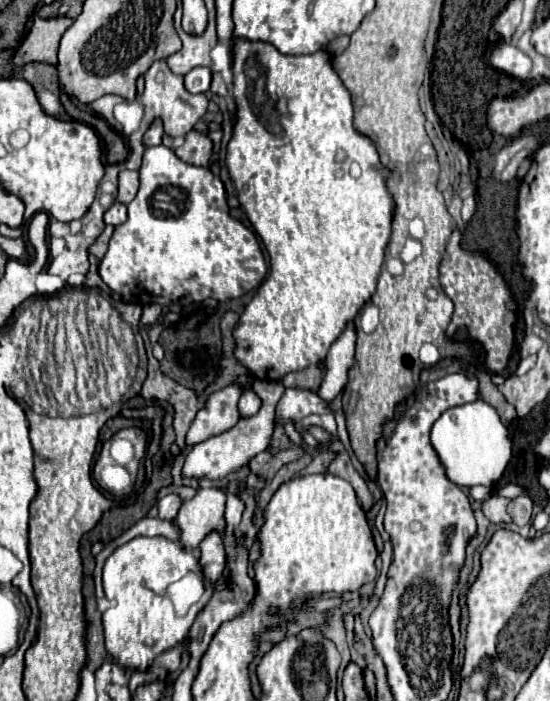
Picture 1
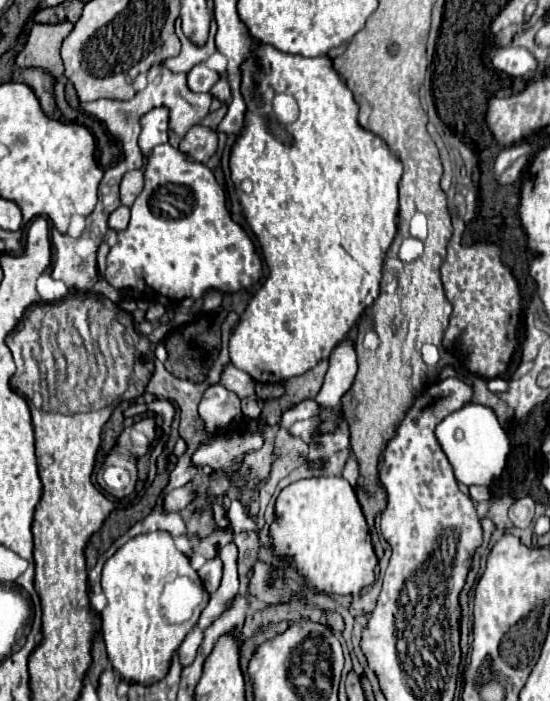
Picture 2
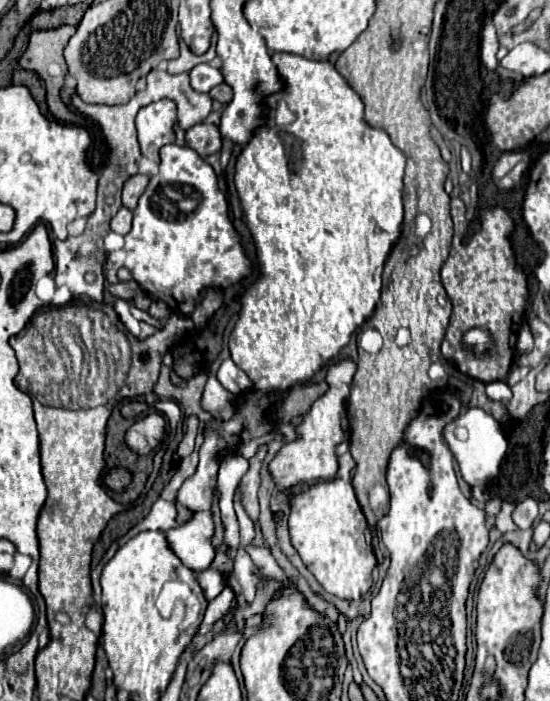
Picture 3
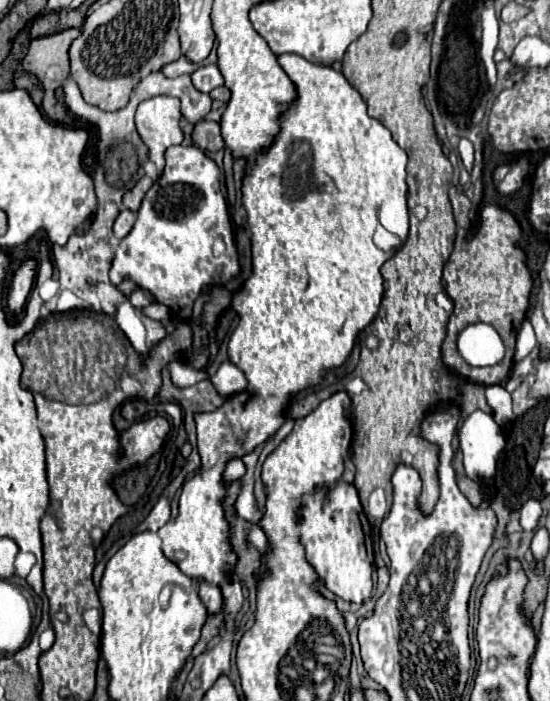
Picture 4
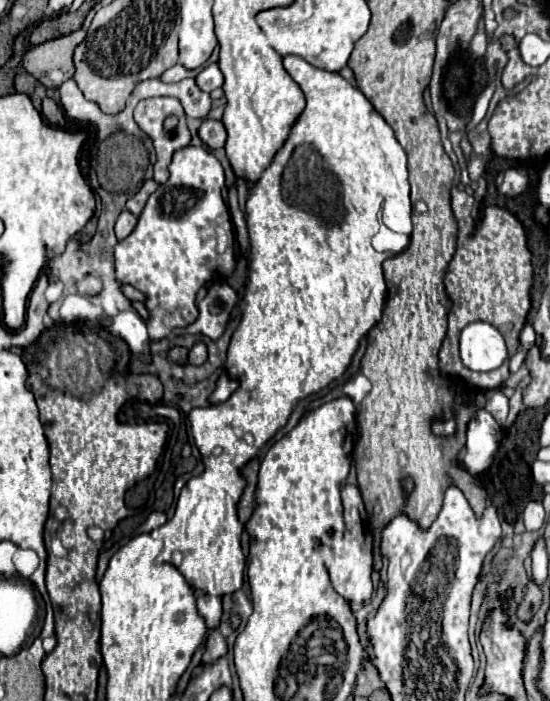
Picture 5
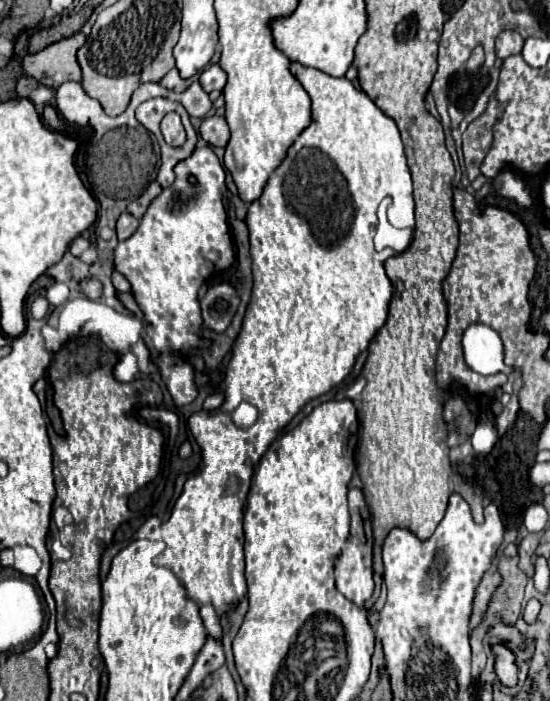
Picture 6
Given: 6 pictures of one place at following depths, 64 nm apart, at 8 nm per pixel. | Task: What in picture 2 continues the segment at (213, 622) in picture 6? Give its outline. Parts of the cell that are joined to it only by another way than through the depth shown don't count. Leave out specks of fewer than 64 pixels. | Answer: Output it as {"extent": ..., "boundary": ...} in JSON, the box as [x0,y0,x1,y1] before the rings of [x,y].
{"extent":[198,558,222,594],"boundary":[[[220,558],[208,560],[208,562],[198,570],[198,576],[200,576],[204,588],[208,590],[208,594],[216,592],[218,586],[220,586],[220,578],[222,578],[222,562],[220,562]]]}

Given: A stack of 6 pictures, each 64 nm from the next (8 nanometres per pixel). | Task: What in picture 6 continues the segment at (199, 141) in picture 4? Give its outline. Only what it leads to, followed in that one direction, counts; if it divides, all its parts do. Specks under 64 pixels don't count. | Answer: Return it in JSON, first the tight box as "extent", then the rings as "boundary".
{"extent":[200,116,230,146],"boundary":[[[210,116],[210,118],[202,120],[200,136],[210,146],[226,146],[230,140],[230,130],[228,130],[228,124],[222,116]]]}

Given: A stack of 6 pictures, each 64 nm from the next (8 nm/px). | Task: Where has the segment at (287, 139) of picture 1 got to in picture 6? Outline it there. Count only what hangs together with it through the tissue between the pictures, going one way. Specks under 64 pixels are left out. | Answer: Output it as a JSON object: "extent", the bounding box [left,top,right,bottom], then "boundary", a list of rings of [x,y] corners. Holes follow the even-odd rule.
{"extent":[148,62,415,616],"boundary":[[[292,62],[292,72],[310,94],[312,124],[288,150],[286,160],[274,170],[262,198],[248,208],[246,224],[250,230],[254,288],[226,368],[226,398],[218,410],[202,410],[190,416],[188,426],[202,448],[204,468],[198,476],[186,480],[168,521],[148,536],[166,544],[164,552],[154,558],[154,564],[170,568],[184,584],[188,596],[198,606],[214,606],[218,616],[236,610],[236,604],[246,596],[243,516],[248,482],[240,486],[238,494],[224,496],[226,480],[232,474],[240,480],[250,480],[254,466],[276,436],[310,400],[330,392],[352,372],[358,354],[368,348],[370,340],[386,322],[392,282],[386,276],[384,262],[394,252],[376,252],[372,244],[378,232],[377,210],[382,198],[392,196],[387,210],[392,226],[412,228],[412,238],[415,228],[413,182],[396,122],[346,78],[334,78],[296,62]],[[242,400],[252,402],[260,412],[256,424],[248,430],[236,428],[232,422],[232,412]]]}

